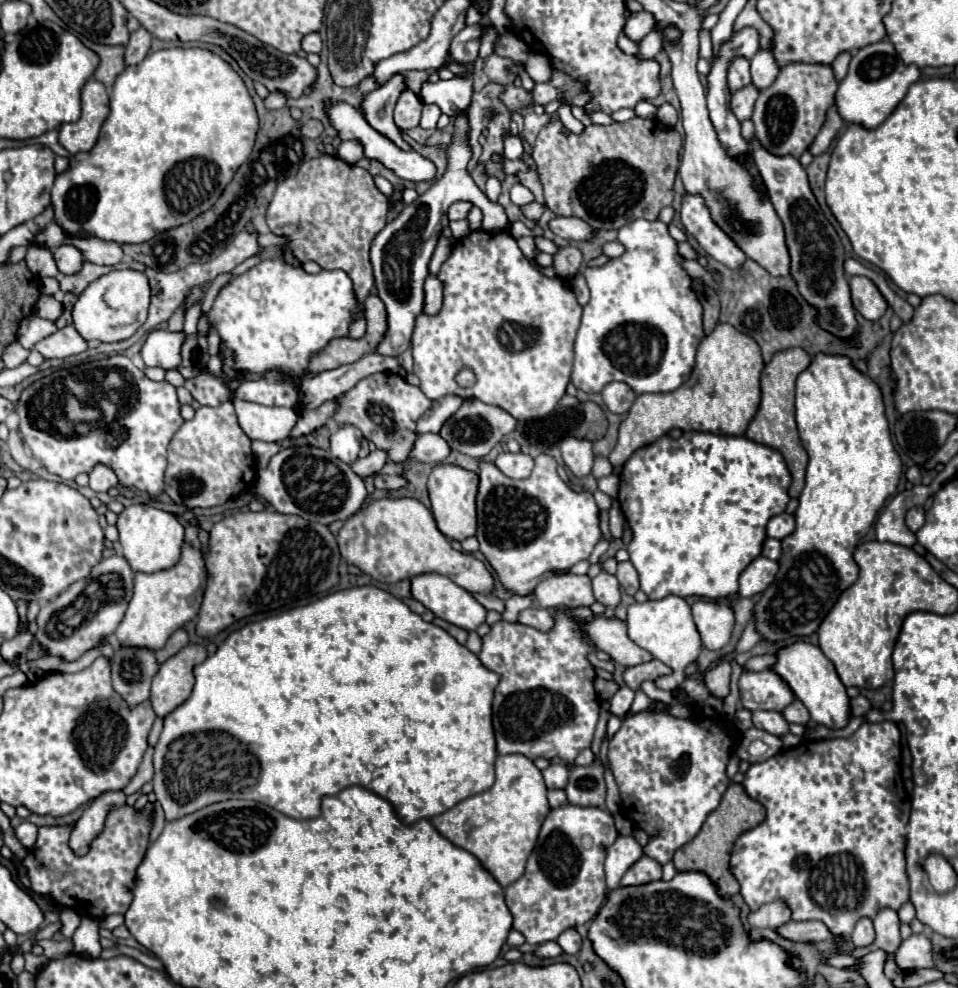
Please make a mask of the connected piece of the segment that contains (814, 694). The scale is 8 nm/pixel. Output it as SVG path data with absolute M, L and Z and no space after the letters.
M804 640L784 648L778 652L778 662L774 666L774 672L780 674L796 698L810 710L810 716L816 724L826 726L830 730L840 730L848 724L850 720L850 698L846 694L846 686L836 674L834 664L822 654L818 646L812 646Z

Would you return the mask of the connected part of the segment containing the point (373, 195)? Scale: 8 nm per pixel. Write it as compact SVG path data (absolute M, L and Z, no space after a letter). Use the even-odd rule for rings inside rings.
M322 154L300 166L288 180L280 182L266 212L266 222L274 234L290 238L286 248L304 262L318 262L324 270L344 270L354 282L360 308L374 286L368 248L372 236L384 228L390 202L378 192L368 170L348 164L336 156Z

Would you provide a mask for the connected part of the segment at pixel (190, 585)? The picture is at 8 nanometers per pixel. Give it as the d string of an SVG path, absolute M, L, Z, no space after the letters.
M184 544L182 558L174 568L160 570L154 574L138 572L134 576L134 596L130 600L124 620L116 628L116 638L120 646L160 650L174 630L182 628L188 620L192 620L198 614L204 588L206 588L206 568L202 552L188 544Z

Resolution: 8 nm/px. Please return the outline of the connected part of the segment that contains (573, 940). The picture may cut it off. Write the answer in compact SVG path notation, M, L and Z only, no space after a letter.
M568 928L568 930L564 930L564 932L558 936L556 942L562 946L562 950L564 950L566 954L578 954L580 944L582 944L582 938L580 938L580 934L578 934L574 928Z

